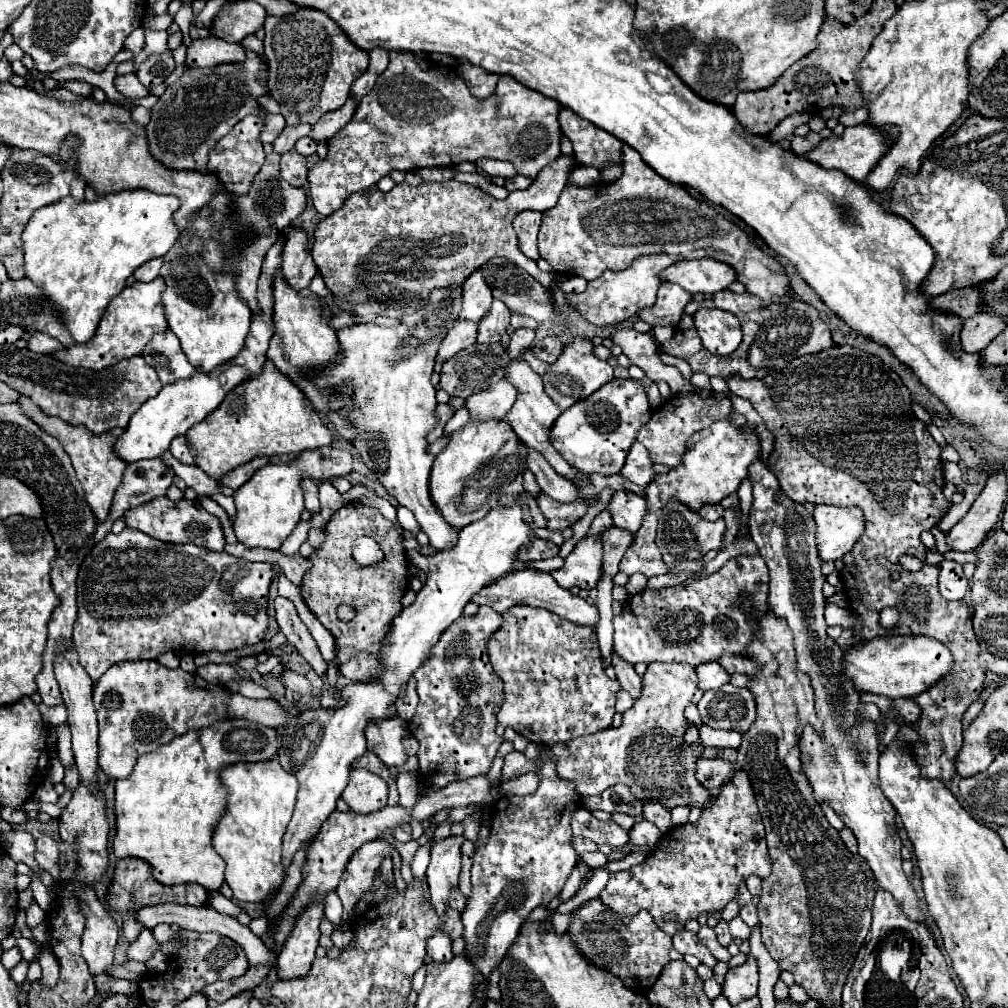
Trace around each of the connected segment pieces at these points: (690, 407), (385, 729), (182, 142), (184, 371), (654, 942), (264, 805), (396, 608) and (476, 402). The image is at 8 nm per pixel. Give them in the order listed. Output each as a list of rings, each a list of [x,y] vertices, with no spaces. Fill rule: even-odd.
[[[689,396],[689,398],[669,398],[665,400],[663,406],[659,406],[651,420],[641,426],[641,430],[637,432],[637,440],[649,450],[649,456],[653,462],[661,462],[669,468],[681,464],[681,456],[685,454],[685,442],[689,440],[689,436],[693,432],[703,430],[705,426],[711,426],[715,420],[723,420],[731,414],[731,402],[729,400],[715,400],[711,398],[709,402],[697,398],[697,396]]]
[[[385,718],[369,720],[365,728],[367,750],[375,752],[389,768],[403,766],[407,760],[401,742],[403,734],[405,734],[405,720],[401,718],[393,718],[389,722]]]
[[[245,50],[243,62],[219,64],[213,68],[191,68],[151,108],[151,122],[145,126],[149,152],[169,170],[195,170],[207,174],[207,160],[213,146],[245,116],[259,116],[259,98],[269,96],[269,74],[265,58]]]
[[[169,328],[149,340],[143,350],[143,358],[157,370],[159,380],[163,384],[173,384],[177,380],[191,378],[195,372],[195,368],[185,358],[177,336]]]
[[[599,898],[589,900],[587,906],[579,908],[571,926],[569,934],[575,938],[577,948],[583,952],[587,960],[591,960],[595,966],[615,974],[623,980],[625,986],[633,988],[639,980],[645,990],[649,990],[655,980],[659,978],[663,966],[669,962],[669,950],[673,948],[671,936],[657,930],[657,924],[649,916],[647,910],[641,910],[641,914],[629,918],[617,918]]]
[[[279,760],[237,762],[221,770],[227,788],[227,810],[213,830],[213,848],[225,860],[225,882],[241,902],[263,902],[283,882],[281,838],[291,820],[297,778],[285,772]]]
[[[355,500],[355,502],[345,504],[341,510],[337,510],[331,516],[325,528],[325,534],[327,536],[325,536],[323,546],[311,558],[313,568],[303,578],[301,596],[307,602],[309,610],[317,616],[317,620],[333,634],[337,660],[339,664],[345,664],[349,658],[353,658],[359,652],[379,652],[383,642],[387,640],[393,618],[401,614],[403,610],[401,598],[409,584],[405,578],[407,556],[401,546],[403,528],[383,518],[379,510]],[[359,536],[373,538],[383,550],[385,558],[371,566],[357,564],[357,560],[351,556],[351,544]],[[339,604],[355,606],[357,616],[347,624],[339,622],[337,612],[335,612]]]
[[[497,382],[487,390],[481,390],[465,400],[465,408],[471,414],[471,420],[503,420],[517,398],[517,390],[509,382]]]

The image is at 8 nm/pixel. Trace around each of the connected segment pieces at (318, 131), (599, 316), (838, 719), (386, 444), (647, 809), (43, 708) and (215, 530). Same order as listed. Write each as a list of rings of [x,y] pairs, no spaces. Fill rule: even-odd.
[[[349,98],[349,100],[345,102],[345,106],[341,106],[341,110],[335,110],[335,112],[325,114],[325,116],[313,126],[309,138],[311,138],[313,142],[325,142],[325,140],[333,138],[333,136],[351,120],[351,116],[353,116],[353,112],[355,112],[355,106],[357,106],[357,102],[353,102],[353,98]]]
[[[657,254],[657,256],[641,256],[633,262],[631,268],[621,270],[621,272],[613,272],[613,270],[605,270],[597,280],[591,280],[587,284],[587,290],[581,294],[567,294],[565,300],[567,304],[589,324],[605,328],[605,326],[617,326],[625,320],[629,320],[631,316],[635,316],[641,308],[653,306],[655,298],[657,298],[657,290],[661,286],[659,280],[659,272],[665,270],[667,266],[671,266],[673,262],[677,262],[681,258],[677,256],[669,256],[669,254]]]
[[[755,460],[748,468],[749,480],[753,484],[753,504],[751,504],[751,516],[749,516],[749,534],[753,542],[759,548],[759,554],[765,558],[769,566],[769,608],[779,616],[785,618],[789,628],[795,634],[795,650],[797,650],[797,668],[811,676],[813,688],[815,688],[815,704],[817,704],[817,716],[823,720],[823,738],[815,734],[811,726],[805,726],[801,734],[801,754],[805,764],[805,774],[811,782],[813,794],[819,802],[827,802],[841,814],[847,828],[853,830],[857,842],[859,842],[859,854],[867,860],[871,866],[875,880],[881,888],[889,890],[903,906],[905,914],[909,918],[921,920],[929,930],[935,930],[927,924],[925,916],[921,914],[921,908],[917,904],[917,894],[913,886],[909,884],[909,878],[905,876],[901,868],[901,838],[895,834],[895,820],[897,812],[891,806],[891,802],[885,798],[885,794],[879,788],[879,776],[877,776],[877,736],[875,736],[875,722],[869,722],[869,726],[857,726],[853,712],[857,712],[859,706],[859,692],[855,690],[853,682],[845,678],[843,672],[843,650],[827,636],[827,624],[823,620],[825,610],[825,596],[821,592],[821,586],[825,582],[825,576],[821,574],[821,560],[817,558],[817,546],[815,546],[815,522],[807,508],[803,504],[793,502],[781,492],[781,486],[775,475],[764,465],[761,460]]]
[[[451,286],[449,290],[435,290],[433,296],[429,296],[427,306],[409,318],[377,318],[369,324],[341,328],[337,332],[343,352],[341,362],[307,374],[315,386],[327,390],[329,386],[337,388],[341,384],[353,386],[349,398],[351,408],[341,394],[333,394],[329,410],[341,414],[353,424],[353,428],[357,428],[353,446],[363,464],[375,472],[377,480],[399,506],[405,506],[415,514],[421,530],[437,550],[453,548],[459,528],[451,528],[441,514],[437,514],[433,502],[429,502],[429,472],[433,456],[427,452],[425,436],[437,424],[433,416],[437,400],[431,384],[437,348],[455,324],[459,310],[461,286]]]
[[[646,800],[643,805],[643,817],[656,824],[663,834],[671,829],[671,813],[661,803]]]
[[[44,703],[39,706],[43,721],[51,727],[57,727],[67,723],[67,710],[64,704],[48,707]]]
[[[157,496],[147,504],[129,508],[125,514],[125,524],[127,528],[139,530],[155,540],[161,542],[171,542],[171,544],[197,544],[215,552],[221,552],[225,546],[225,538],[223,538],[223,530],[221,524],[215,516],[211,516],[209,512],[205,512],[205,508],[199,504],[199,500],[179,500],[173,502],[167,496]]]

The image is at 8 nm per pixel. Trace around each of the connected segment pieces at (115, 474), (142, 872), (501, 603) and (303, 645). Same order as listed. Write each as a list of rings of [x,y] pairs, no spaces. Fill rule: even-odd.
[[[21,396],[17,400],[17,404],[21,406],[25,416],[29,416],[37,426],[41,426],[41,430],[45,430],[49,436],[53,436],[61,442],[63,450],[71,458],[77,480],[81,482],[81,486],[85,490],[85,500],[89,502],[89,508],[93,510],[93,514],[99,520],[105,520],[107,510],[109,510],[111,500],[113,500],[113,494],[115,494],[115,488],[121,484],[121,476],[123,476],[123,470],[127,466],[127,462],[123,462],[115,454],[115,442],[123,434],[123,428],[113,428],[105,434],[93,434],[91,430],[85,430],[85,426],[69,426],[67,422],[61,422],[61,418],[49,418],[37,406],[33,406],[33,402],[25,396]]]
[[[123,858],[117,860],[115,864],[115,874],[113,874],[113,882],[109,884],[109,890],[105,894],[105,902],[109,904],[109,908],[117,910],[123,920],[123,932],[127,942],[135,942],[139,932],[143,930],[143,926],[133,918],[133,912],[143,908],[143,906],[155,906],[155,904],[165,904],[165,902],[175,902],[175,904],[189,904],[189,906],[203,906],[207,900],[207,892],[203,886],[199,884],[179,884],[179,886],[163,886],[161,882],[153,880],[151,870],[145,862],[141,862],[139,858]]]
[[[523,568],[523,570],[517,570],[517,572],[505,574],[501,580],[491,582],[489,586],[485,586],[477,594],[473,594],[471,602],[475,602],[477,606],[491,606],[495,612],[503,612],[503,610],[507,610],[507,608],[511,608],[515,604],[539,606],[539,608],[555,612],[563,620],[569,620],[569,622],[575,622],[575,624],[585,624],[585,626],[593,626],[599,620],[599,612],[597,612],[595,606],[589,606],[581,596],[575,596],[567,588],[561,588],[551,578],[551,574],[531,570],[531,568]]]
[[[277,596],[275,598],[275,612],[277,612],[279,628],[287,636],[287,642],[293,644],[299,650],[299,654],[311,664],[311,668],[319,676],[325,676],[327,674],[327,662],[321,658],[321,652],[319,652],[315,640],[311,638],[309,630],[301,622],[301,618],[299,618],[295,606],[291,604],[291,600]]]

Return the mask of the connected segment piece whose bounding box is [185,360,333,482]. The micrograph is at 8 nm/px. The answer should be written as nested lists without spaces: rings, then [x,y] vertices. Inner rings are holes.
[[[269,360],[259,376],[231,390],[223,404],[203,422],[195,424],[185,438],[193,448],[195,464],[217,482],[227,472],[257,456],[295,454],[333,444],[333,434],[315,414],[307,396]]]

